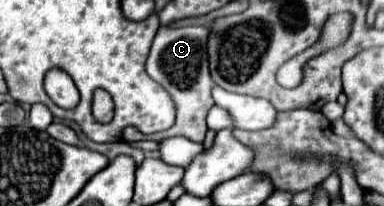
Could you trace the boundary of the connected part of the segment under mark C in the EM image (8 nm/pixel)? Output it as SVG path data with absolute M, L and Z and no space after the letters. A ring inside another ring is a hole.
M160 26L158 28L150 56L146 60L146 72L154 82L158 82L172 96L172 102L176 106L176 124L164 132L154 134L154 140L184 136L198 144L204 142L204 134L208 130L206 114L214 104L212 78L208 72L208 56L206 56L206 38L208 38L208 28L204 26L184 26L184 28Z

